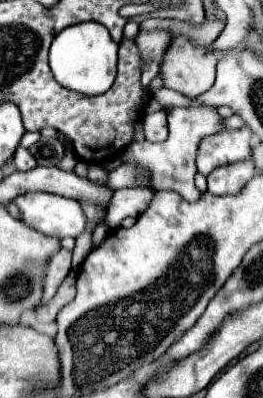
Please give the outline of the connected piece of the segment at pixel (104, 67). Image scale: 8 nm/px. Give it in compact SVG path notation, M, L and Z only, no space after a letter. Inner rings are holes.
M85 21L73 27L63 29L51 43L49 65L59 85L65 89L83 93L83 95L101 95L105 93L117 75L117 49L109 31L101 23Z

